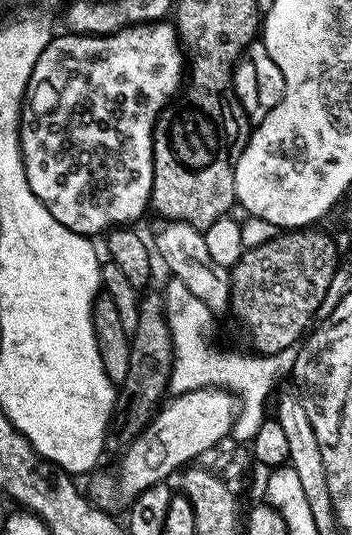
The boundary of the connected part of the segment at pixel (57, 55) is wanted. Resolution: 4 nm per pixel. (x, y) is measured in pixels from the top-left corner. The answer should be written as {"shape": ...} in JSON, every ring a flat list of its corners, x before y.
{"shape":[[160,20,160,21,155,21,155,22,153,22,153,23,151,23,151,24,149,24,149,25,130,25,130,26,128,26,128,28,127,28,127,29,121,29,121,30,120,30,120,31,116,31,116,32,115,32,115,33,109,33,109,34,108,34,108,35,104,35,104,36,103,36,103,37,89,37,89,36,88,36,88,35,87,35,87,33,72,33,72,32,69,32,69,31,66,31,66,32,63,32,63,34,64,34,64,35,63,35,63,37,58,37,58,35,54,35,54,36,51,36,51,39,50,39,50,42,48,42,48,43,47,43,47,45,46,45,46,46,45,46,45,47,44,47,44,51,43,51,43,52,42,52,42,54,41,54,41,55,40,55,40,59,36,59,36,67,35,67,35,68,34,68,34,70,33,70,33,71,32,71,32,75,31,75,31,76,30,76,30,82,29,82,29,83,28,83,28,87,27,87,27,88,26,88,26,96,25,96,25,98,24,98,24,100,23,100,23,103,22,103,22,120,21,120,21,122,20,122,20,124,19,124,19,127,18,127,18,138,19,138,19,139,20,139,20,147,21,147,21,148,22,148,22,162,23,162,23,163,24,163,24,171,25,171,25,172,26,172,26,174,27,174,27,175,28,175,28,187,32,187,32,195,36,195,36,199,40,199,40,203,44,203,44,207,48,207,48,211,52,211,52,219,56,219,56,223,60,223,60,224,61,224,61,225,63,225,63,226,64,226,64,227,68,227,68,231,76,231,76,232,77,232,77,233,79,233,79,235,80,235,80,236,82,236,82,237,88,237,88,238,91,238,91,239,94,239,94,238,97,238,97,236,96,236,96,235,97,235,97,233,102,233,102,232,103,232,103,233,102,233,102,234,105,234,105,233,106,233,106,232,107,232,107,231,109,231,109,230,111,230,111,229,113,229,113,228,115,228,115,227,130,227,130,226,133,226,133,225,134,225,134,224,135,224,135,223,138,223,138,222,134,222,134,221,138,221,138,220,140,220,140,219,141,219,141,217,142,217,142,216,144,216,144,215,145,215,145,213,146,213,146,209,147,209,147,213,148,213,148,206,149,206,149,205,150,205,150,192,151,192,151,191,152,191,152,183,153,183,153,182,154,182,154,124,155,124,155,123,156,123,156,122,158,122,158,116,159,116,159,115,161,115,161,113,162,113,162,111,163,111,163,109,165,109,165,108,166,108,166,106,167,106,167,105,169,105,169,104,171,104,171,102,173,102,173,101,174,101,174,100,175,100,175,98,177,98,177,97,178,97,178,96,179,96,179,93,180,93,180,90,181,90,181,89,182,89,182,88,183,88,183,85,184,85,184,50,183,50,183,48,182,48,182,46,181,46,181,44,180,44,180,42,179,42,179,39,178,39,178,31,177,31,177,28,175,28,175,26,174,26,174,25,173,25,173,24,170,24,170,23,167,23,167,22,166,22,166,21,165,21,165,20]]}

